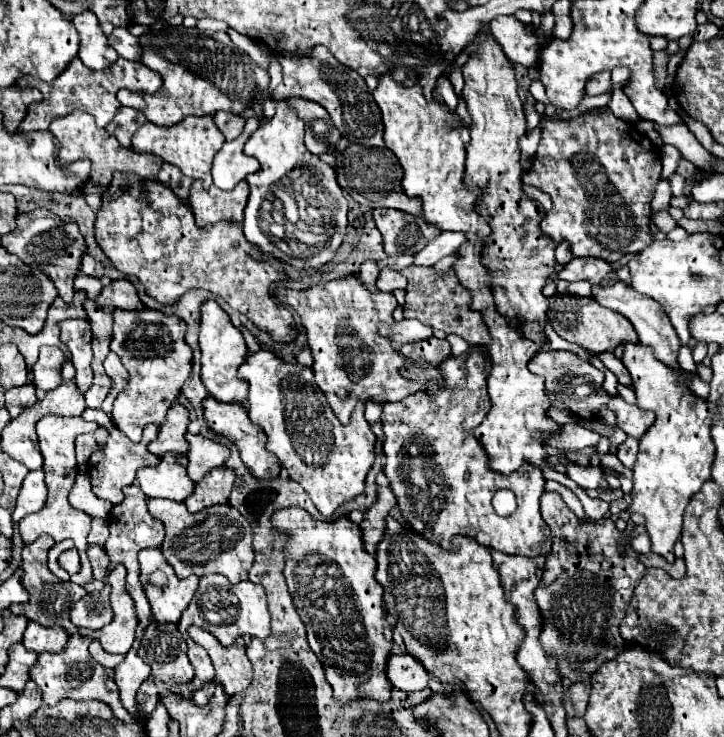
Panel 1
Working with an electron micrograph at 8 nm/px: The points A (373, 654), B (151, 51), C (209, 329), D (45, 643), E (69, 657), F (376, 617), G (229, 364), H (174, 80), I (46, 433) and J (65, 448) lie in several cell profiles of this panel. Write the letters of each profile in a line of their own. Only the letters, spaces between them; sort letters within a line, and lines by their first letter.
A F
B H
C G
D
E
I J

